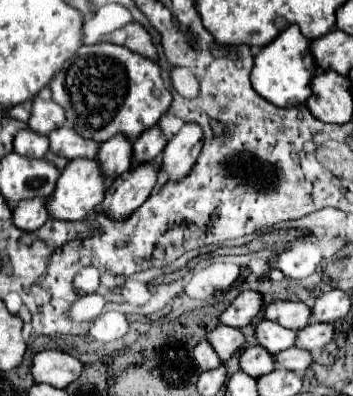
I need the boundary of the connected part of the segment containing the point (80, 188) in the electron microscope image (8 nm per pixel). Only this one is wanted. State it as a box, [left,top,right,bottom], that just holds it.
[48,158,106,220]

